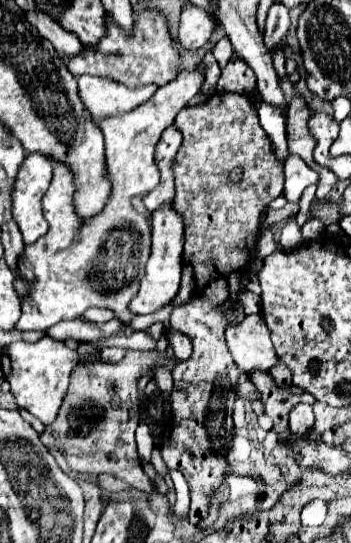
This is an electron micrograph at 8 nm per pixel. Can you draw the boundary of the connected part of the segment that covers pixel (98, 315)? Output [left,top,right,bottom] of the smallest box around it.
[85,309,113,323]

